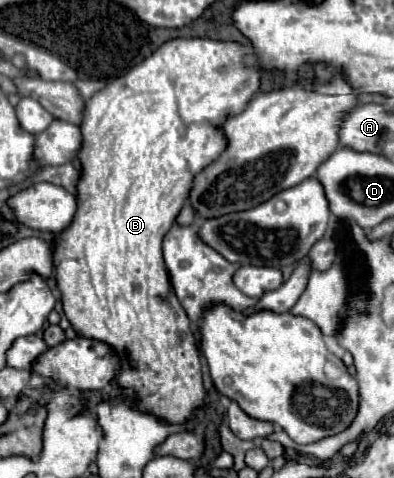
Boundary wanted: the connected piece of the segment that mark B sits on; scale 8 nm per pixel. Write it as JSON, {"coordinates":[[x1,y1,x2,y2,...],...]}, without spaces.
{"coordinates":[[179,37,179,39,171,39,171,41,163,43,151,57,147,57,145,61,135,65,127,75,111,79,101,91,97,91,91,99,87,99,85,107,83,107,83,115,81,115,81,123,79,123,83,143,81,143,81,149,77,155,77,159,81,161,81,173,79,173,79,181,75,187,77,189,77,211,75,211,71,225,55,237,55,241,57,241,57,247,53,251,55,267,57,267,55,283,57,283,57,289,61,291,61,303,63,303,65,317,69,319,75,333,81,337,97,339,101,343,111,345,115,349,115,353,123,359,121,375,113,383,123,389,131,387,133,391,137,391,137,397,145,401,145,407,149,407,149,413,153,413,157,419,161,419,167,425,183,425,185,421,191,421,195,417,195,411,205,407,207,395,205,395,203,379,201,379,201,361,199,361,199,349,195,343,195,333,191,329,191,321,189,321,185,309,181,307,181,303,169,283,169,273,165,269,163,255,161,255,161,241,163,241,165,233,173,227,173,221,189,195,189,187,193,185,193,175,197,171,205,169,225,149,225,137,221,135,221,131,217,131,217,127,225,121,225,117,237,115,245,109,245,103,259,89,259,77,261,77,261,73,257,69,257,59,249,47,241,47,241,45,235,45,229,41]]}

